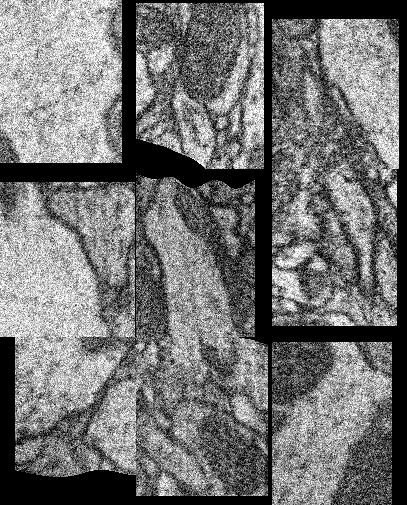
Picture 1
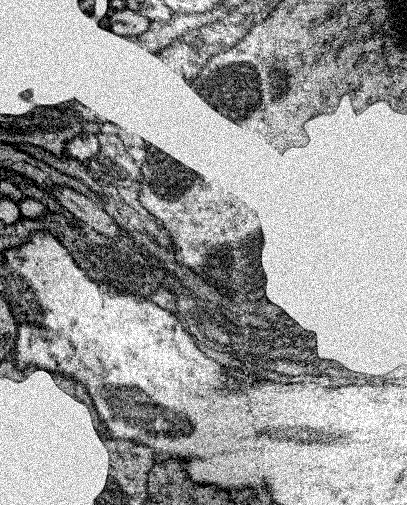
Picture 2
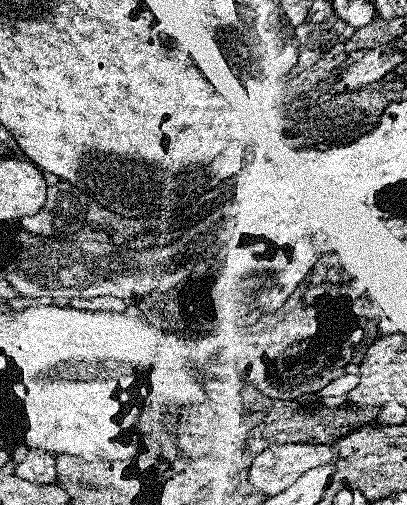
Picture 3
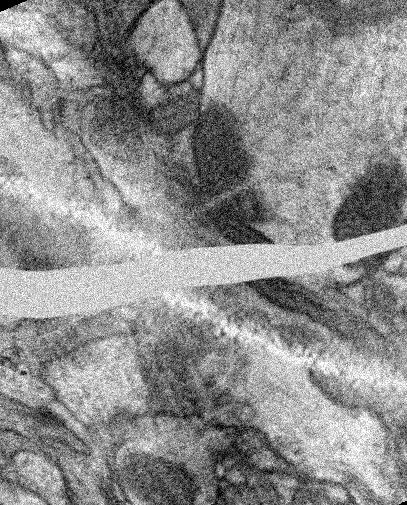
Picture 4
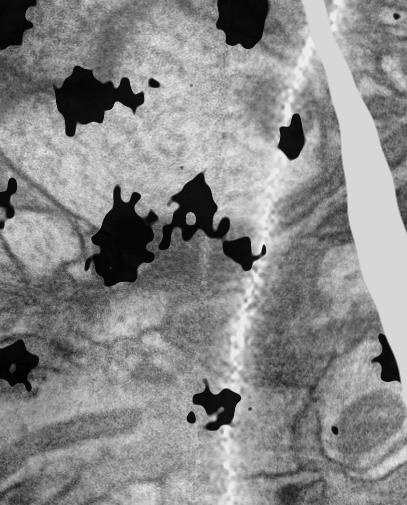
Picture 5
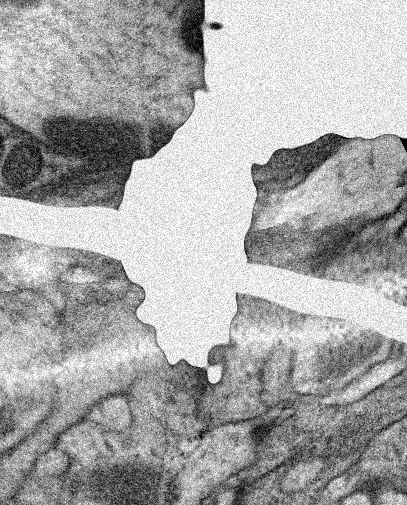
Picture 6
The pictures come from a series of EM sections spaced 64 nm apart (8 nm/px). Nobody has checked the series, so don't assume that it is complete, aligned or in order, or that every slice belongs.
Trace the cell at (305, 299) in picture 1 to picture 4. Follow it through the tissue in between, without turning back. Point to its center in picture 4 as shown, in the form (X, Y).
(387, 294)

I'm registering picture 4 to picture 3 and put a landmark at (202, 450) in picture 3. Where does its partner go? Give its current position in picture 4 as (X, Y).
(54, 380)

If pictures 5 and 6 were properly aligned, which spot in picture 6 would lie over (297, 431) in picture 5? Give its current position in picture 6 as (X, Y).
(267, 376)

